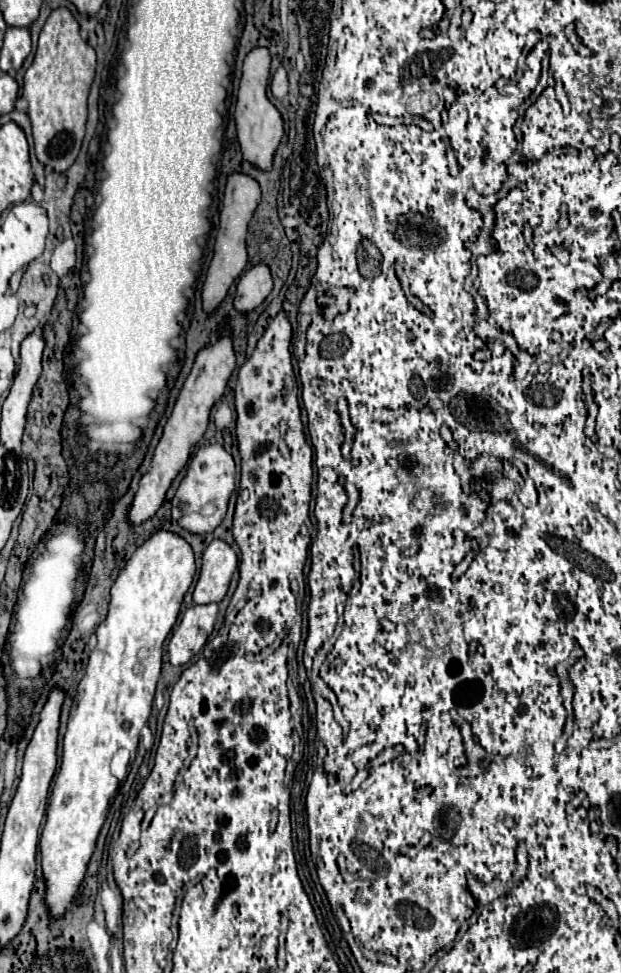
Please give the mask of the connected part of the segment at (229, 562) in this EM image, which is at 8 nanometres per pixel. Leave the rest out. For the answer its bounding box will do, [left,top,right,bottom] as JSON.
[193,539,239,605]

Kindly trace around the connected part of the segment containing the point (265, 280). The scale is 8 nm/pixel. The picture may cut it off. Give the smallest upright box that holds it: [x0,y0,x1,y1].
[235,263,273,311]

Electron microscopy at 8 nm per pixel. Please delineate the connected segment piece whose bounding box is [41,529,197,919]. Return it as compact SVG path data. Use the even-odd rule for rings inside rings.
M159 529L151 535L131 559L121 569L119 577L111 587L111 603L105 621L97 627L97 647L89 655L87 671L79 683L79 691L75 695L75 707L71 707L67 733L63 739L63 757L61 769L53 783L53 791L49 797L47 823L41 833L41 857L43 857L43 877L47 883L45 903L51 919L57 919L65 913L65 909L73 903L73 897L85 877L87 863L93 855L97 835L105 823L111 797L117 793L122 782L111 775L109 765L117 749L127 747L131 761L136 757L137 743L143 725L149 719L155 685L161 673L161 647L173 629L183 597L195 577L195 555L191 545L173 531Z

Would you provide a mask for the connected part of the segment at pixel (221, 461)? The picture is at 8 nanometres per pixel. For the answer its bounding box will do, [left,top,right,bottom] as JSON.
[173,443,235,533]

